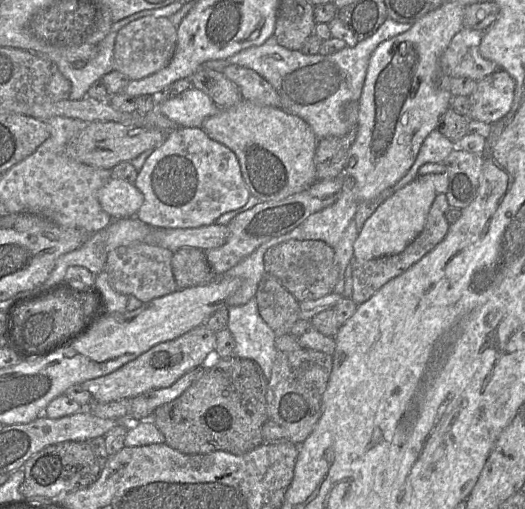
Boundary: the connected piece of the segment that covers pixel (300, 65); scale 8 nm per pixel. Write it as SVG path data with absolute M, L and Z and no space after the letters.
M388 17L373 35L359 40L354 47L346 46L329 55L306 55L299 50L289 50L279 45L272 35L260 46L243 49L226 59L207 61L201 66L218 72L230 65L256 71L277 91L281 108L308 123L319 140L341 137L353 132L343 119L343 108L347 102L360 99L372 53L382 42L406 32L411 26Z

